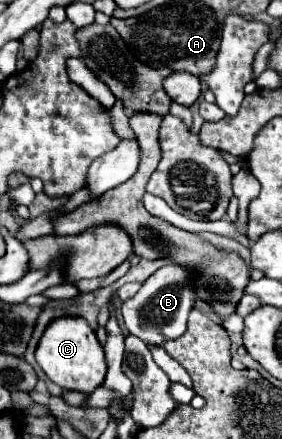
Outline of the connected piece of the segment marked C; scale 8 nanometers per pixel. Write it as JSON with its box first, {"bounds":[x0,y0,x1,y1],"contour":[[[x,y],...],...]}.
{"bounds":[35,318,105,394],"contour":[[[57,318],[53,320],[35,352],[37,364],[43,368],[47,378],[61,386],[63,390],[77,390],[81,394],[91,394],[105,378],[105,354],[95,332],[83,318]]]}

